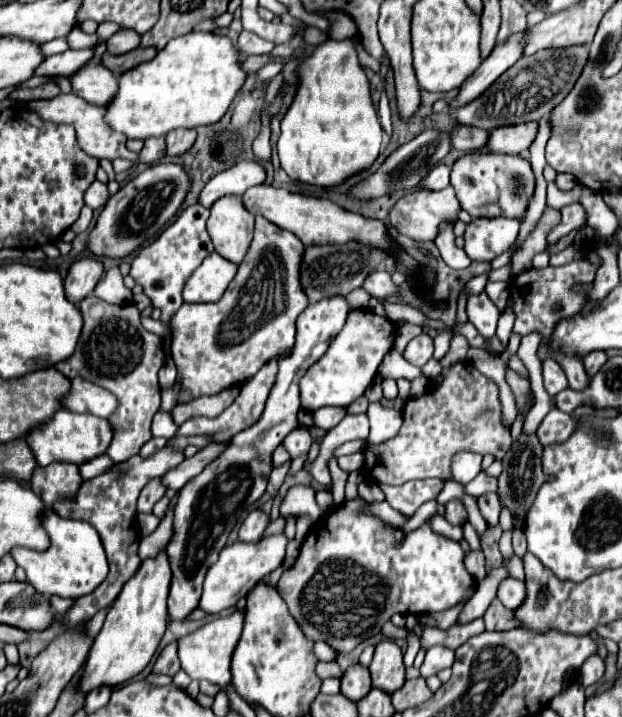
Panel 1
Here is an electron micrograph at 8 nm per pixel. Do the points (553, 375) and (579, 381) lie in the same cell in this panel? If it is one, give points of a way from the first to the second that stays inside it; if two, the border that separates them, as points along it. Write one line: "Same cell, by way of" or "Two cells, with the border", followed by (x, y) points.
Two cells, with the border (558, 359), (560, 366), (564, 369), (564, 372), (566, 373), (569, 382), (569, 387)

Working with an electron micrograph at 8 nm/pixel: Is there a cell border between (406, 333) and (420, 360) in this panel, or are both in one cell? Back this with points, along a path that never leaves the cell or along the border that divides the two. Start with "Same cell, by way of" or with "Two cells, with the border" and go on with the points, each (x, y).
Two cells, with the border (403, 355), (403, 353), (405, 352), (405, 347), (410, 343), (410, 340), (413, 340), (416, 336), (419, 336), (423, 331)

